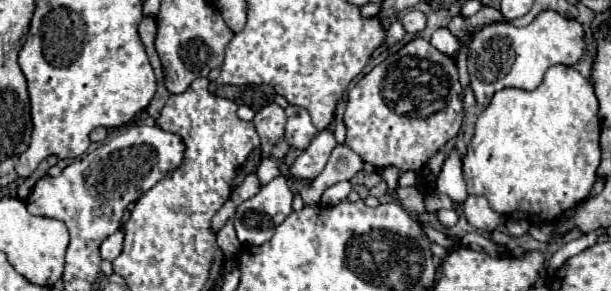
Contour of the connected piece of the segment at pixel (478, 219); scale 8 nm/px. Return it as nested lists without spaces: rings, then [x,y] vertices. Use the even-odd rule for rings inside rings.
[[[468,196],[462,204],[462,210],[468,224],[480,232],[492,232],[504,222],[504,216],[494,212],[484,196]]]

